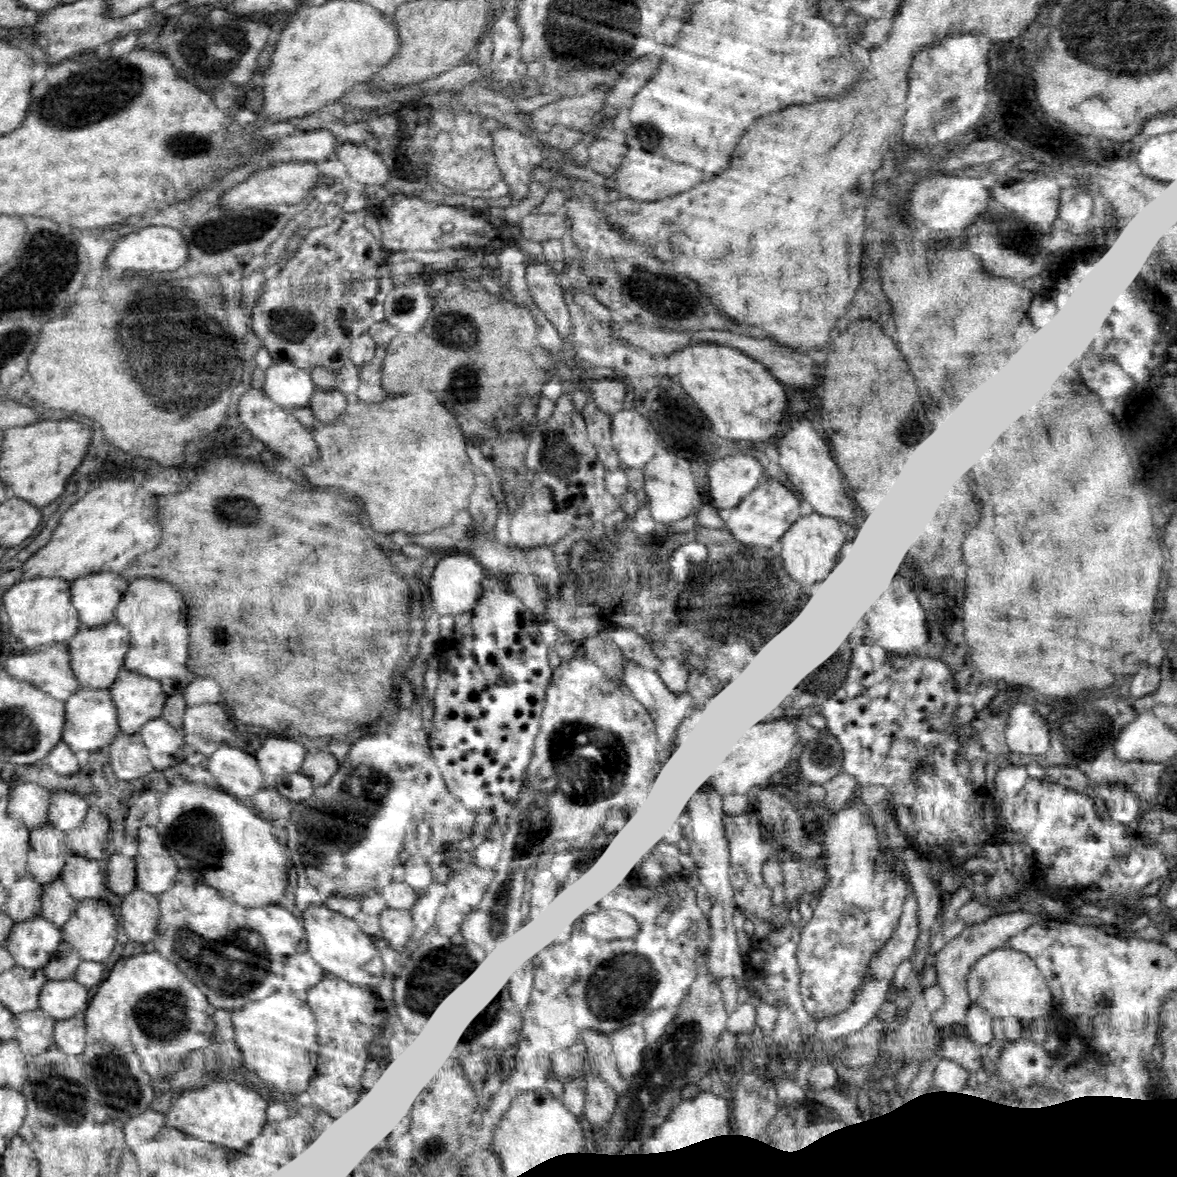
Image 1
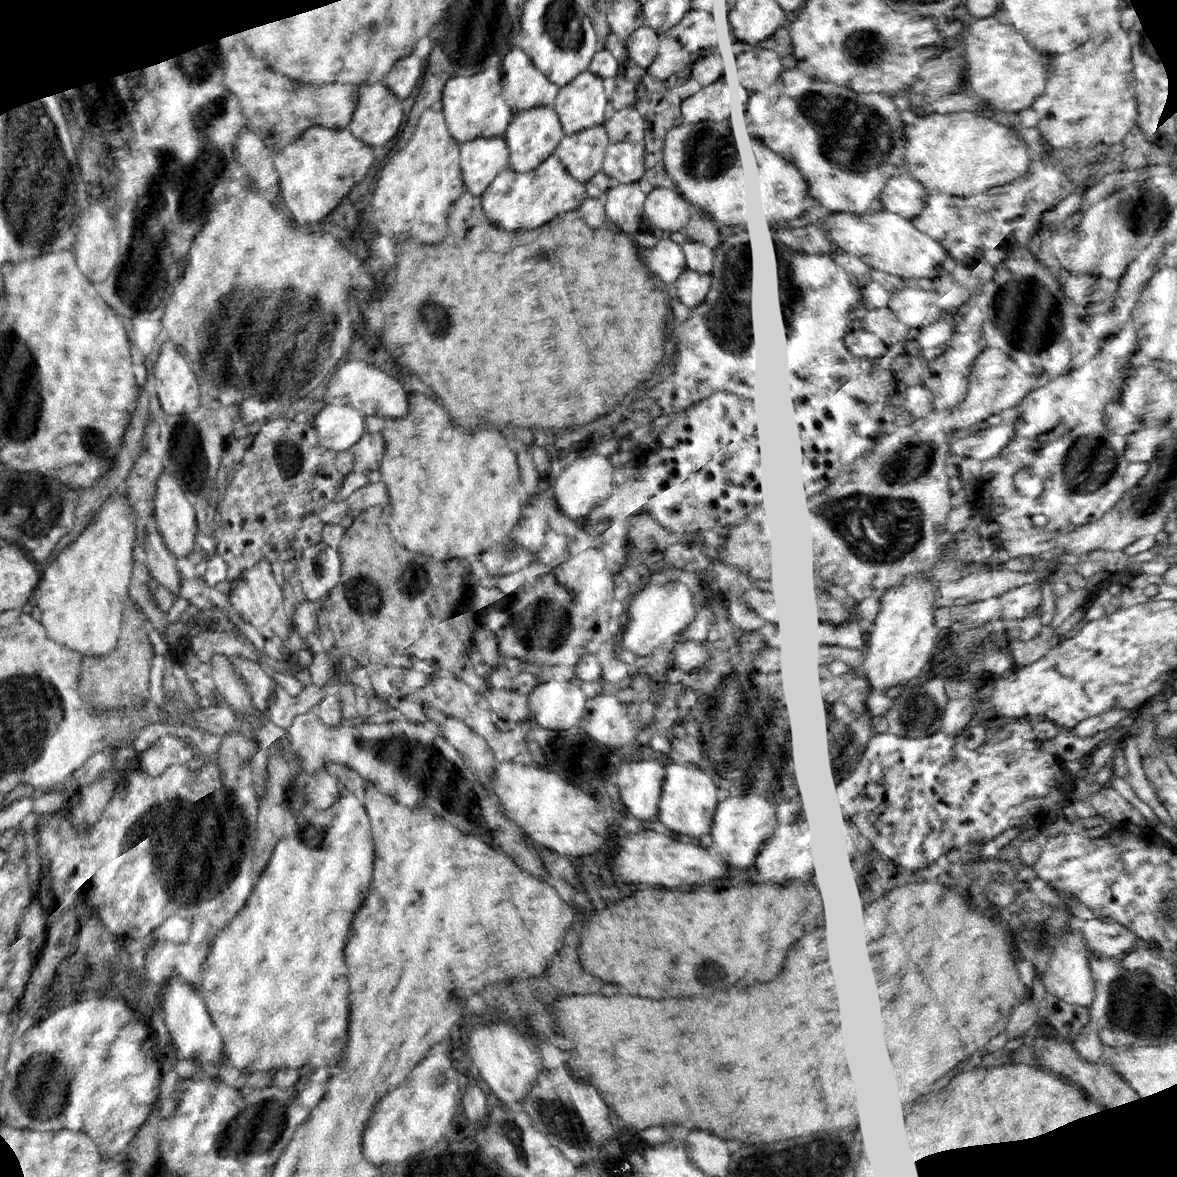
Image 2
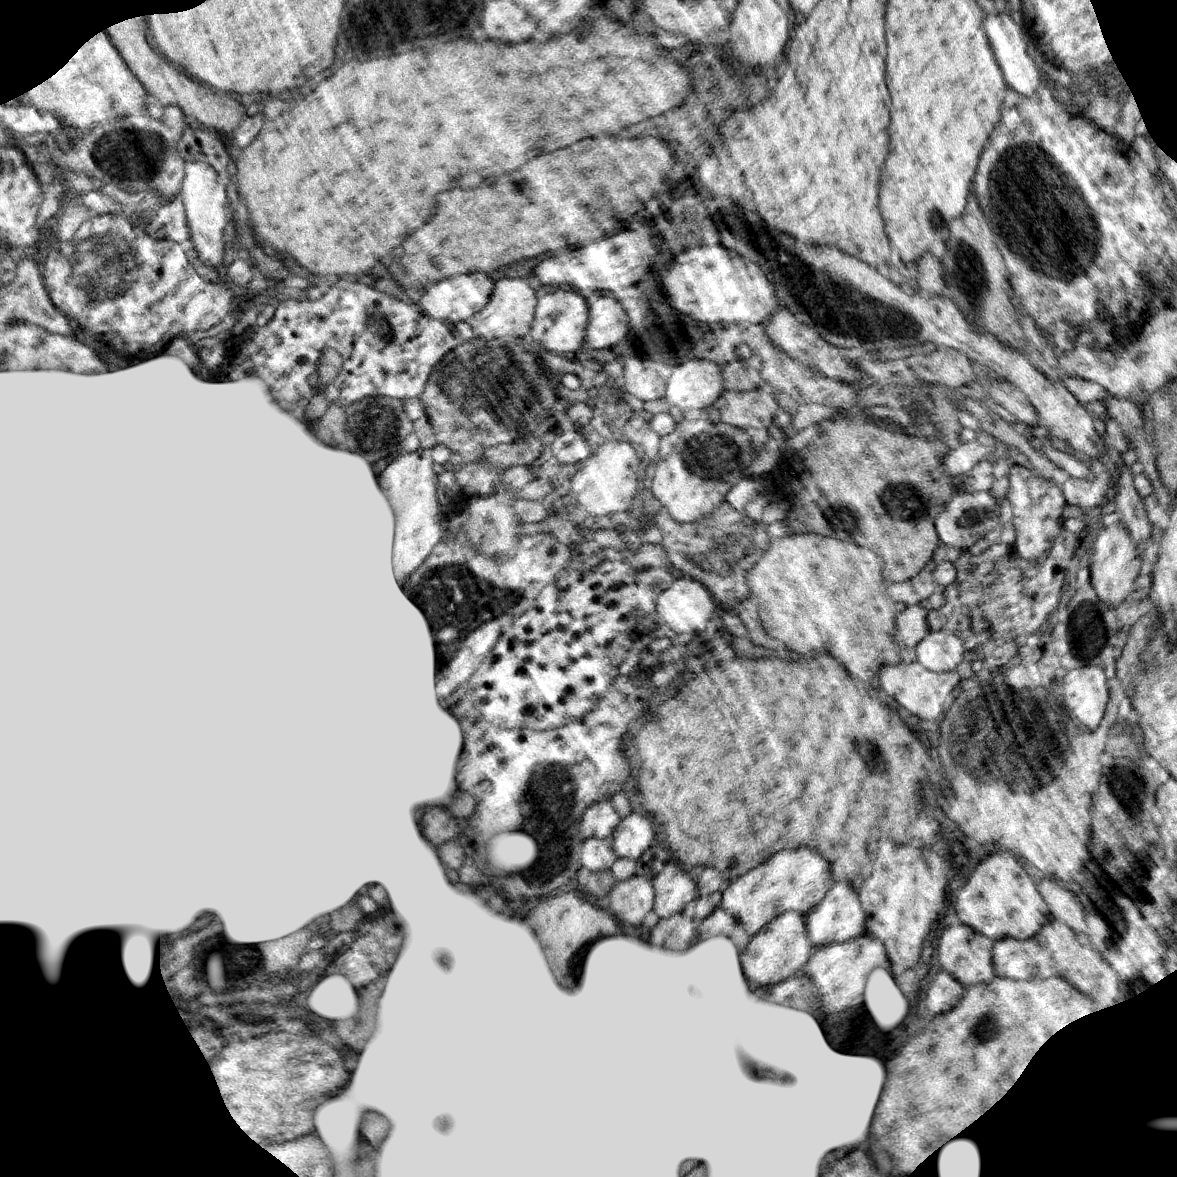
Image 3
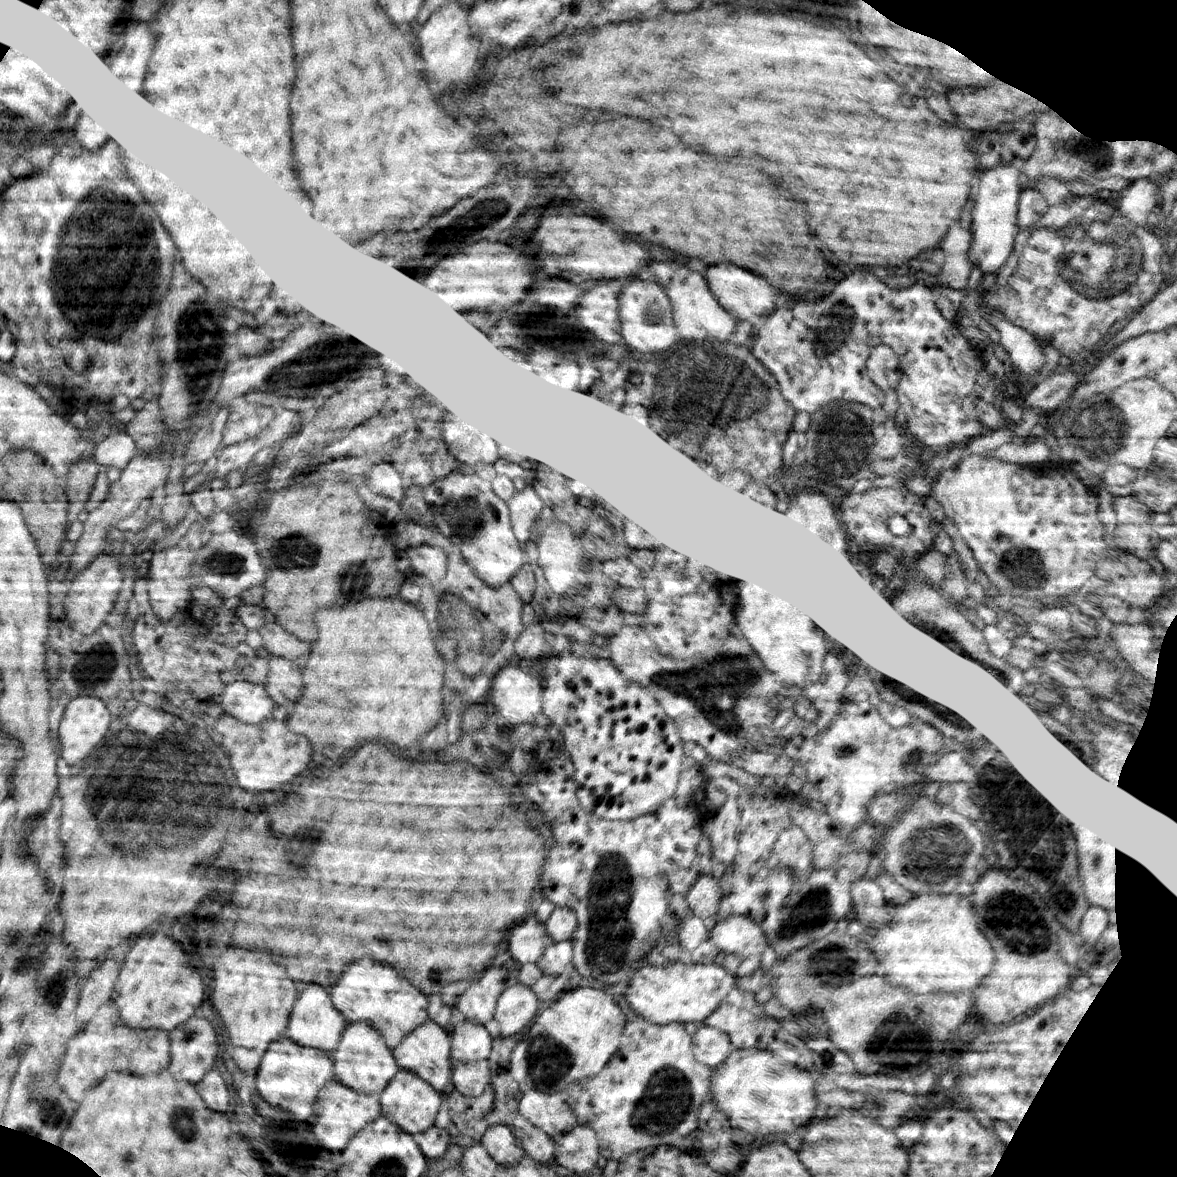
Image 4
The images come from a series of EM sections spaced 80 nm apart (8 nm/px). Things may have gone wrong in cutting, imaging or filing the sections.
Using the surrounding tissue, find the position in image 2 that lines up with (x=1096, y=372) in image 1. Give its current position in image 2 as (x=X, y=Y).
(x=700, y=1151)

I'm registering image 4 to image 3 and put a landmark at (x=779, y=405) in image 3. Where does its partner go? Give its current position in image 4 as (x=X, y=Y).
(x=397, y=456)

